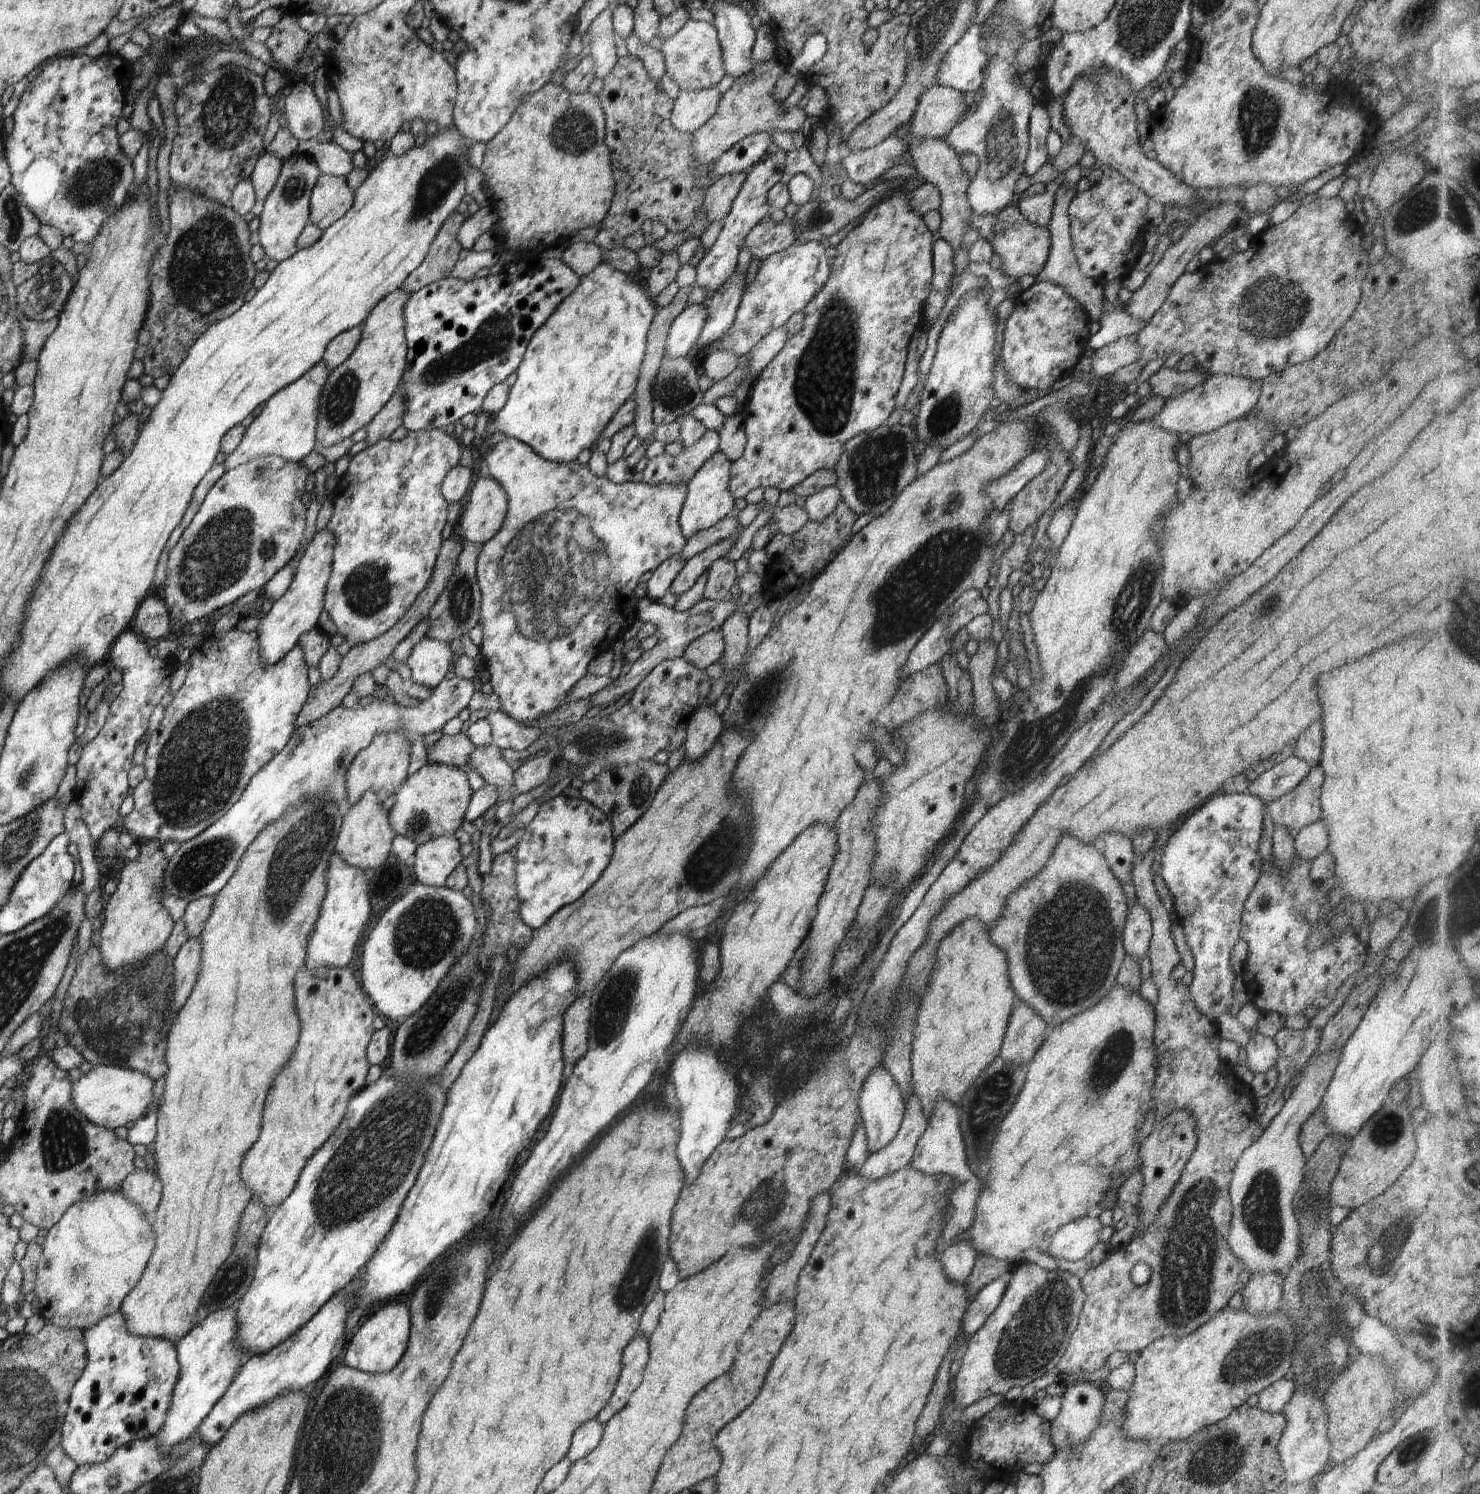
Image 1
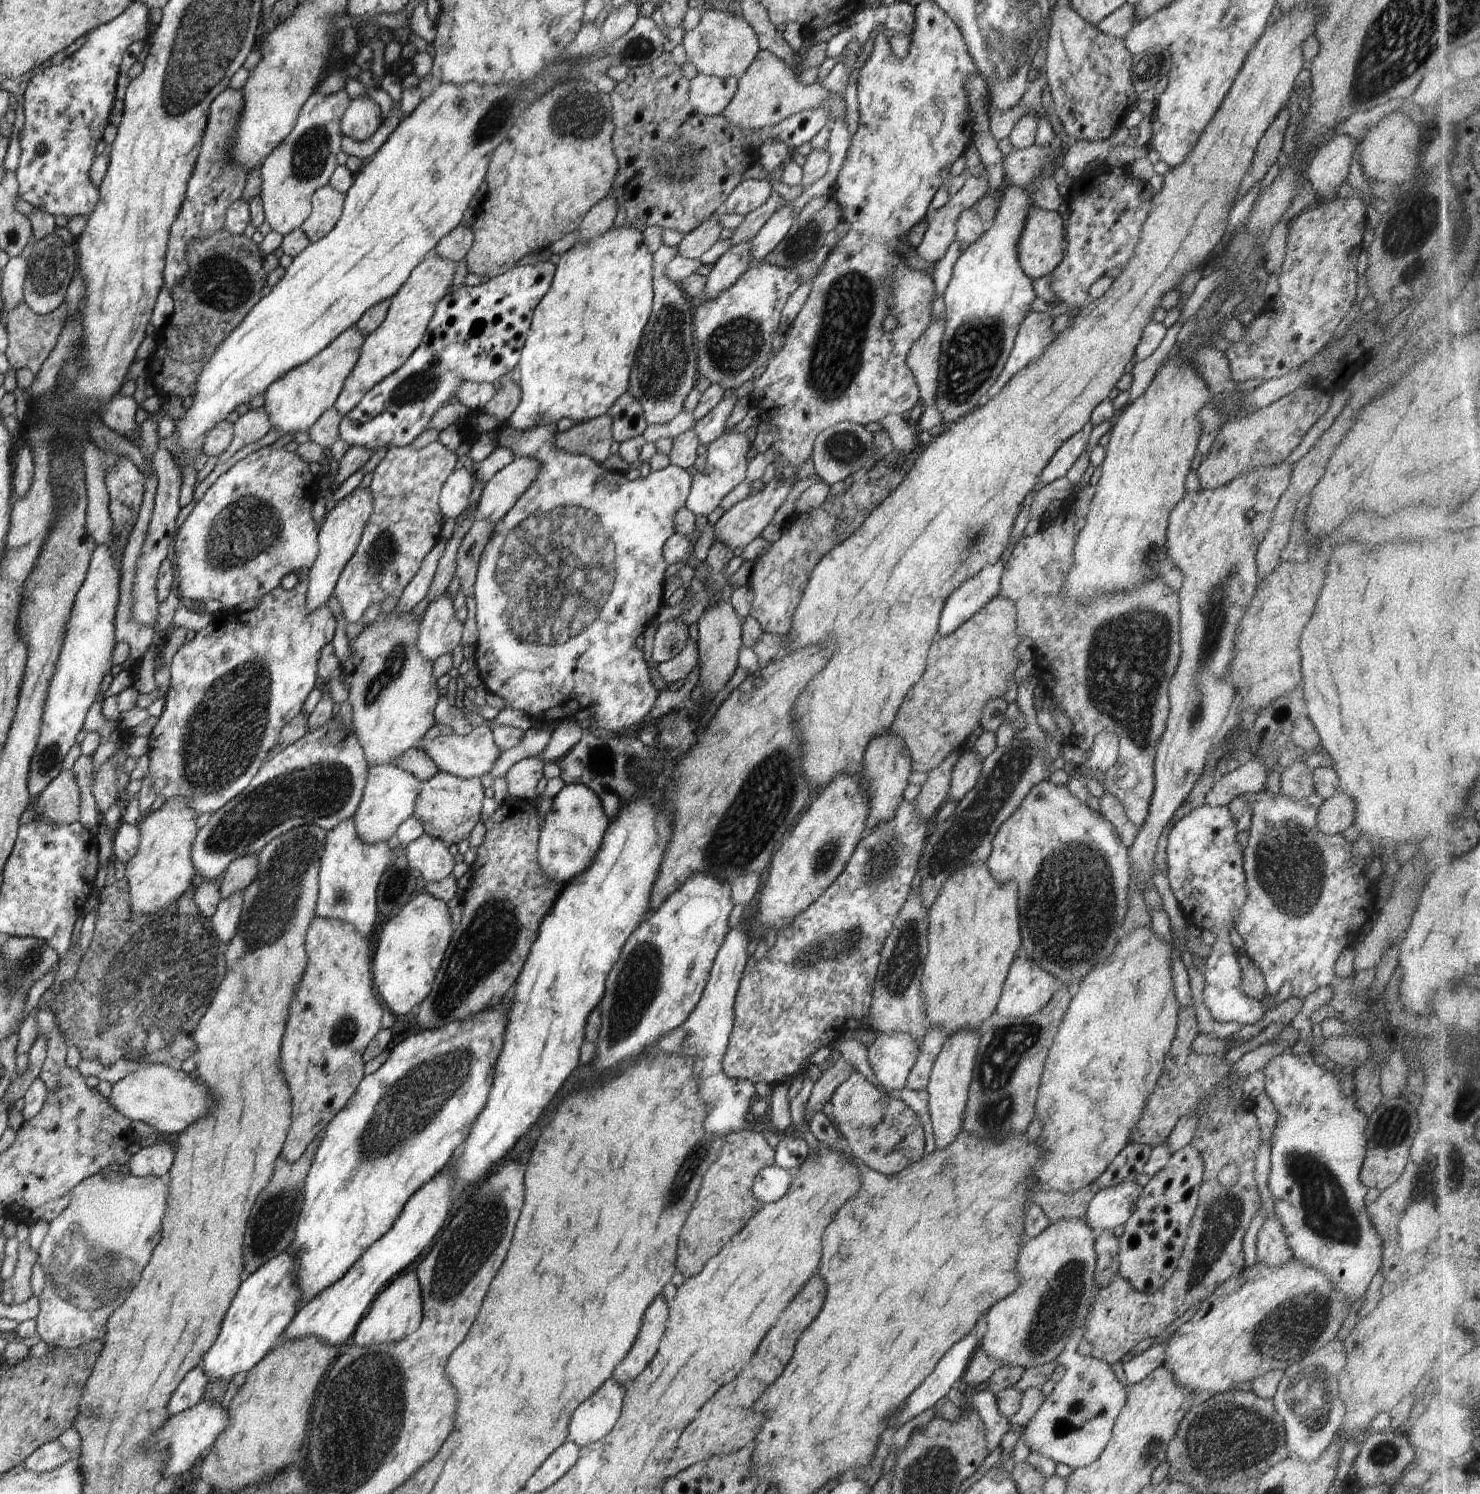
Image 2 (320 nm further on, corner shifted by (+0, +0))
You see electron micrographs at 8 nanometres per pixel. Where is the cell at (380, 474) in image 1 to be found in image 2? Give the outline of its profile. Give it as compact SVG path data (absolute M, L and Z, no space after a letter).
M438 440L419 450L414 450L410 445L388 448L386 457L373 470L373 479L368 487L373 496L372 516L368 519L357 551L341 572L333 592L348 622L358 622L372 602L382 602L386 596L400 598L406 585L418 572L422 560L436 546L444 522L439 494L452 474L456 460L456 453Z

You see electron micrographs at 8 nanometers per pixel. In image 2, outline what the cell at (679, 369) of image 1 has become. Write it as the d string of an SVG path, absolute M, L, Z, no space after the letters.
M664 244L653 254L653 307L630 372L628 392L640 401L648 425L670 422L683 410L685 398L698 381L693 325L695 303L665 273L666 265L676 255L677 247Z

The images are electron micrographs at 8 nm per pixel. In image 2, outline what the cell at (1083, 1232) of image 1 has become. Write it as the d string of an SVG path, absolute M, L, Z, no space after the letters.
M1136 1178L1100 1189L1090 1201L1084 1220L1095 1234L1113 1230L1130 1218L1142 1189L1136 1185Z

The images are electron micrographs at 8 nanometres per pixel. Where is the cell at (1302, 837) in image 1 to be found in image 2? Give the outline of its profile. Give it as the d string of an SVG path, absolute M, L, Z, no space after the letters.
M1346 791L1338 792L1324 800L1319 810L1319 829L1325 835L1343 833L1355 823L1356 803Z

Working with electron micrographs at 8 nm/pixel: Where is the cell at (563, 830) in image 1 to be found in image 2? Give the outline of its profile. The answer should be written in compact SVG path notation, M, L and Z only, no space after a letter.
M582 783L564 785L553 798L550 812L547 812L544 818L545 821L539 838L537 859L546 876L553 881L558 881L561 888L564 888L569 880L572 880L577 874L580 874L580 871L586 870L590 866L597 850L600 848L602 837L611 820L604 812L602 801L598 798L598 795Z

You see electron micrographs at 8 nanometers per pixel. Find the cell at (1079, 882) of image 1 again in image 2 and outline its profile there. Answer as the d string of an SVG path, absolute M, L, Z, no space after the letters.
M1042 781L1024 797L1020 806L1016 807L1012 816L1008 817L994 835L990 856L985 865L991 870L992 876L997 881L1014 881L1018 885L1018 910L1020 910L1020 934L1022 934L1022 948L1025 953L1033 958L1044 972L1049 972L1056 977L1062 985L1069 988L1072 996L1077 993L1080 981L1094 966L1102 962L1115 949L1119 938L1125 933L1126 922L1124 920L1127 911L1129 884L1131 883L1132 868L1129 849L1124 846L1114 825L1100 813L1091 809L1086 802L1083 803L1072 795L1066 785L1057 785L1052 781Z

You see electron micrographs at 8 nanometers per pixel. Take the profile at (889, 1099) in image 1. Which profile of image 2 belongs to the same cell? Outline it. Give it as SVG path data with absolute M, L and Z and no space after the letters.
M902 1031L879 1033L868 1048L867 1059L888 1094L904 1089L908 1073L919 1055L919 1046Z

